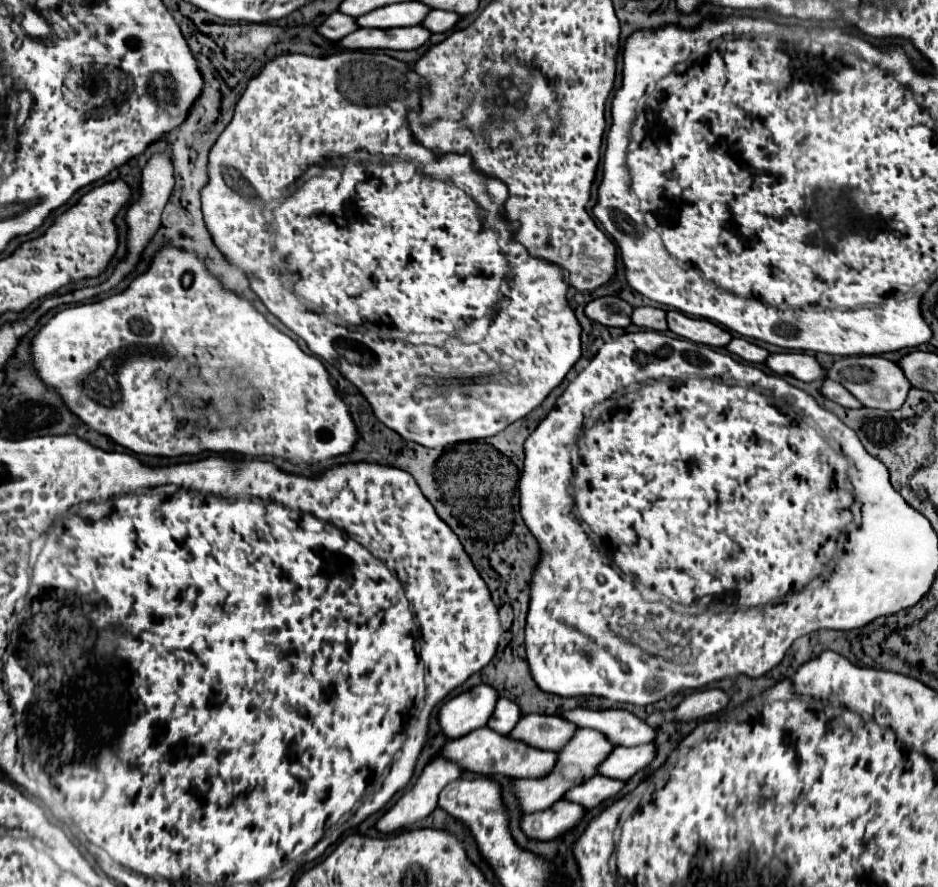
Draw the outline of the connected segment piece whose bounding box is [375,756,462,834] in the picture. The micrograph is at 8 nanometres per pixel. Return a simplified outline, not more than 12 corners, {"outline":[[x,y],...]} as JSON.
{"outline":[[435,756],[415,785],[375,828],[395,834],[427,818],[440,792],[458,778],[455,763]]}

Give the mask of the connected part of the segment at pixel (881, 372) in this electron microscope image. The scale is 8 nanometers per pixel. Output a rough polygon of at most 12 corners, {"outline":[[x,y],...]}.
{"outline":[[881,356],[837,360],[827,376],[869,408],[897,410],[911,390]]}

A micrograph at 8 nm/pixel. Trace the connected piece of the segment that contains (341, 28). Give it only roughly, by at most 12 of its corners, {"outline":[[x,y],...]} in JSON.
{"outline":[[343,12],[331,14],[321,26],[329,40],[343,40],[359,30],[355,18]]}

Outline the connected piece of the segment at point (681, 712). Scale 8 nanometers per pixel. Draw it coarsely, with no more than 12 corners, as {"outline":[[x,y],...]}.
{"outline":[[725,690],[689,694],[675,716],[683,722],[717,714],[729,704]]}

